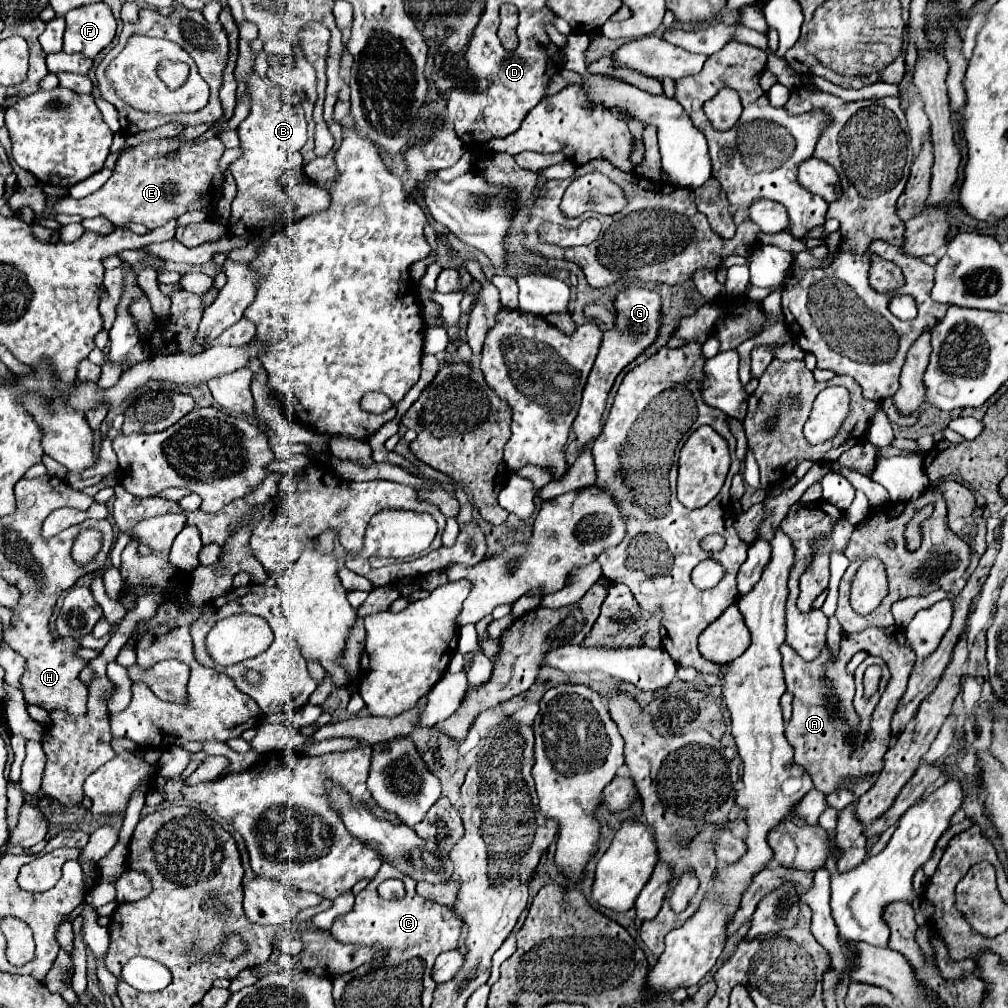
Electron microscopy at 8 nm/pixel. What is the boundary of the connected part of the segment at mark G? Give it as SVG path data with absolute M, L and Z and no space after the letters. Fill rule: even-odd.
M629 284L627 288L615 294L613 306L615 306L615 326L603 334L597 360L583 390L579 414L573 422L573 432L577 434L577 452L581 452L589 442L593 442L601 434L601 416L605 410L607 394L619 372L657 340L661 328L661 296L657 290L649 290L639 284Z

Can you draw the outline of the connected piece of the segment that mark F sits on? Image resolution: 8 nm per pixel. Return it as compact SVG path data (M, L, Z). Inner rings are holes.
M105 2L79 6L65 14L65 52L79 52L87 58L95 58L107 48L115 36L115 18Z

